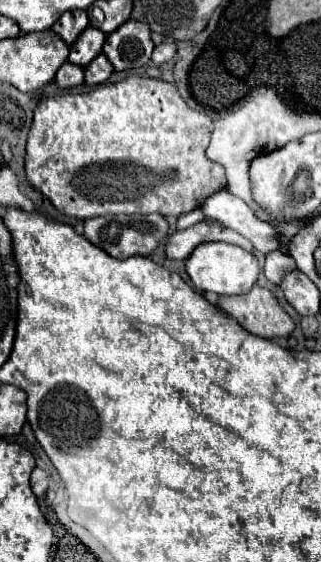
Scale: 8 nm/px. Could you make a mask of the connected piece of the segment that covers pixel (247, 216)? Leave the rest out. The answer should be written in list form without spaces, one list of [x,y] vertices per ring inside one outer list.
[[[220,190],[220,192],[212,194],[204,202],[202,212],[206,218],[216,220],[216,222],[236,230],[244,238],[248,238],[252,242],[252,246],[256,250],[260,250],[262,254],[268,254],[268,252],[274,252],[280,248],[276,230],[268,222],[258,220],[254,216],[254,212],[246,206],[246,202],[232,196],[228,190]]]

